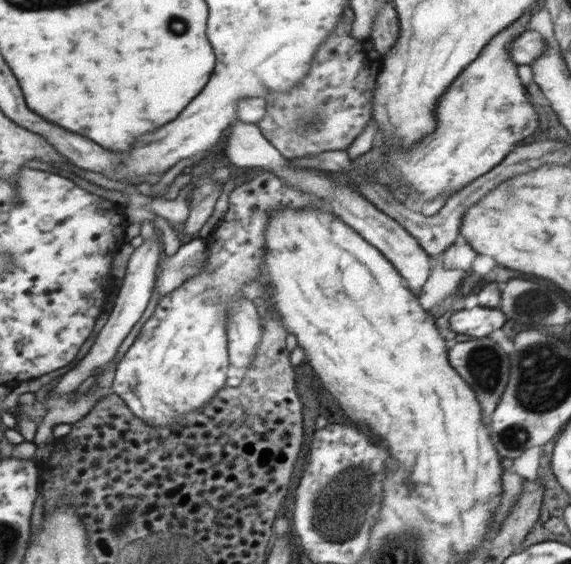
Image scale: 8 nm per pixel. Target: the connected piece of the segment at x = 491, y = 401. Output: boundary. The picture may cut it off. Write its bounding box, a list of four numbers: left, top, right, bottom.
[448,338,510,430]

